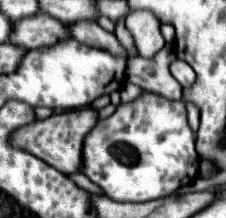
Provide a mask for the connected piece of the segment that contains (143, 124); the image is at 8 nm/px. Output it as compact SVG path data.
M143 92L141 98L137 98L135 102L131 104L119 104L115 114L105 118L105 120L99 120L97 122L97 128L93 132L89 132L89 136L85 138L85 176L95 182L97 186L103 188L103 192L113 198L113 200L119 200L119 202L149 202L149 200L157 200L157 198L165 198L165 196L171 196L177 188L181 186L187 186L191 184L197 176L199 176L199 156L195 152L195 136L193 136L193 130L189 128L187 124L187 112L185 112L185 102L177 104L177 102L171 102L171 100L165 100L163 96L157 96L157 94L147 94Z

